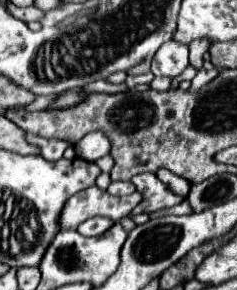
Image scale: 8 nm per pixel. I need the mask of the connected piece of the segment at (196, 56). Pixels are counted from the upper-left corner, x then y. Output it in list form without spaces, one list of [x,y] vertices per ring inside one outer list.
[[[194,41],[194,45],[190,45],[190,65],[200,71],[202,69],[202,55],[204,51],[208,51],[210,45],[206,45],[206,41]]]

